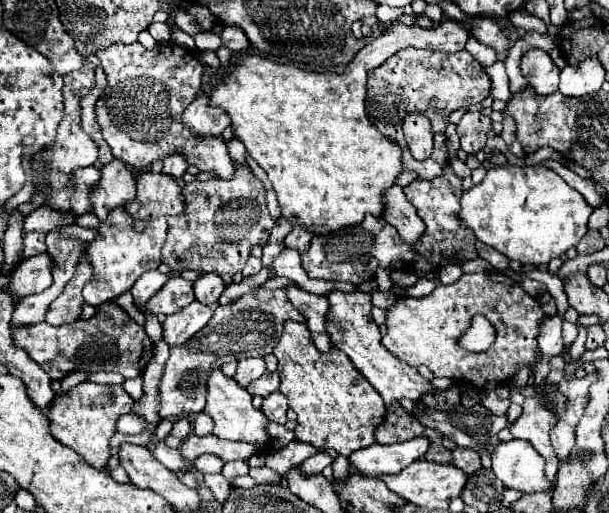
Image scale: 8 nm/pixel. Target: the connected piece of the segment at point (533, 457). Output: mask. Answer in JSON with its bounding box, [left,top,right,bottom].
[492,442,554,492]

